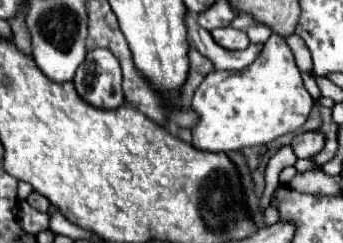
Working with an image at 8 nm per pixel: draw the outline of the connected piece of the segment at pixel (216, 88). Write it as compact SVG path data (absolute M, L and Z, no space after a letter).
M270 35L256 61L242 71L214 71L206 75L194 91L192 107L200 121L192 129L194 147L212 153L240 151L244 147L266 145L286 133L300 129L312 107L314 99L304 89L300 69L294 55L280 35Z

